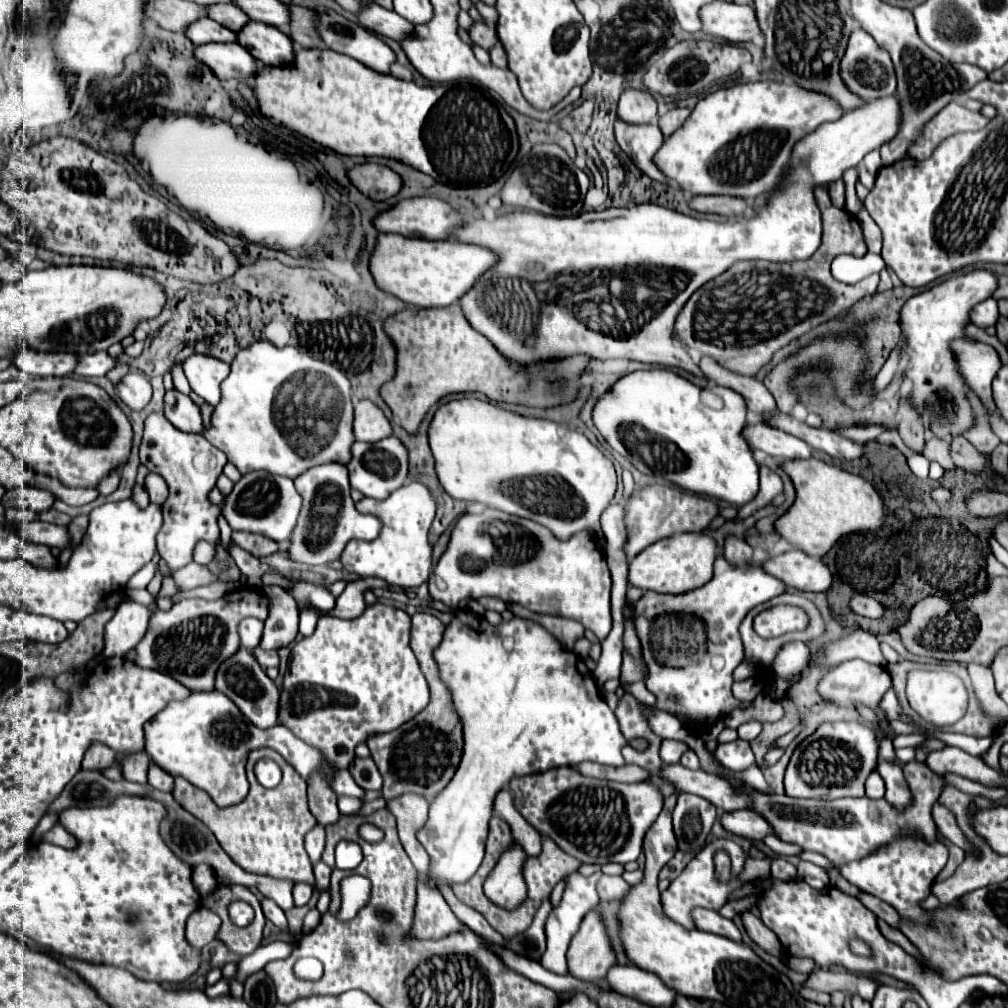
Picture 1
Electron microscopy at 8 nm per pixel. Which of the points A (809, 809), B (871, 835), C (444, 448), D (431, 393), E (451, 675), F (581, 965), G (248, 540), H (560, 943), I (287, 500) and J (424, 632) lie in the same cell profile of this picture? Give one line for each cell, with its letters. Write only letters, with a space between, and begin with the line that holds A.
A B
C
D
E
F
G
H
I
J

